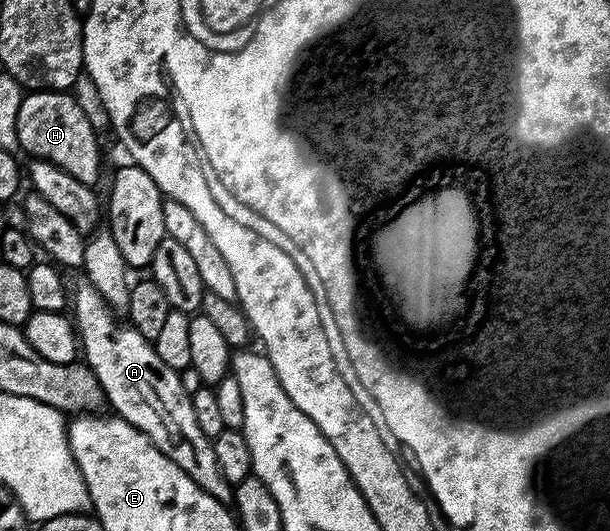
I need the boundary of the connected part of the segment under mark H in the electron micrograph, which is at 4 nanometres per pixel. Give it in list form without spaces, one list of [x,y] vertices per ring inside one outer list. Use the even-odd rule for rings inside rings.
[[[56,89],[26,92],[17,116],[17,144],[30,153],[30,158],[55,163],[55,167],[67,171],[67,175],[75,175],[79,183],[96,186],[101,177],[101,145],[92,119],[73,95]]]

